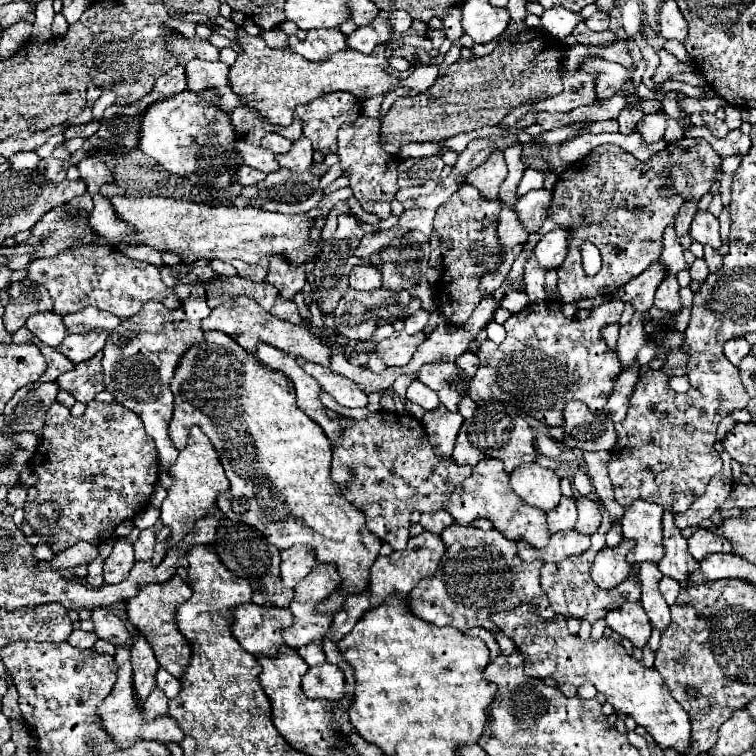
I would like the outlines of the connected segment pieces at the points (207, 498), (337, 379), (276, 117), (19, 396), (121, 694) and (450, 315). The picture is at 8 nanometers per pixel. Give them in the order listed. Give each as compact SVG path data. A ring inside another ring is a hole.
M197 426L191 428L187 446L185 450L179 452L179 458L169 468L169 474L175 478L175 484L167 490L167 498L161 504L161 522L163 526L171 528L167 546L175 546L177 542L183 540L187 532L193 530L199 518L211 514L211 510L217 506L217 496L229 490L229 480L223 472L223 466L219 462L215 448L211 446L209 438Z
M295 358L297 364L307 370L307 374L311 374L325 392L329 392L341 406L347 408L363 408L367 406L367 394L361 392L361 388L357 386L357 382L331 372L327 366L317 366L311 362L305 362L301 358Z
M243 28L237 30L237 42L243 48L243 54L239 54L235 64L229 68L229 84L239 98L245 98L249 106L267 116L271 124L289 126L297 106L307 104L327 92L343 90L351 92L359 100L367 100L399 88L399 78L385 70L389 66L385 56L387 44L377 46L373 54L343 50L331 58L311 62L295 54L291 48L269 48L261 36L249 36Z
M33 382L15 392L3 408L5 434L33 432L41 434L47 422L47 410L57 400L57 382Z
M117 646L115 652L115 660L119 664L119 674L117 674L117 686L113 688L113 692L109 694L109 698L105 698L105 702L99 706L97 714L103 720L103 728L109 732L109 736L115 740L115 744L119 748L125 746L133 746L133 742L139 740L155 740L161 744L179 744L183 738L183 730L177 726L177 720L169 714L165 716L157 716L155 720L145 720L145 708L141 706L141 700L137 698L137 692L133 690L133 666L131 666L131 658L129 658L129 648L125 646Z
M461 184L461 188L441 204L435 214L435 232L441 238L439 248L443 262L441 278L435 284L435 304L445 320L455 326L463 326L475 306L485 298L479 290L481 274L489 274L489 270L501 266L501 242L497 238L499 210L499 200L485 200L473 186Z

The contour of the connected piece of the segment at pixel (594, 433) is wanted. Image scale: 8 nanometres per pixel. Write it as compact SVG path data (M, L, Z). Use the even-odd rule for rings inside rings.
M569 402L565 406L565 444L579 450L613 450L617 432L605 414L593 414L583 402Z

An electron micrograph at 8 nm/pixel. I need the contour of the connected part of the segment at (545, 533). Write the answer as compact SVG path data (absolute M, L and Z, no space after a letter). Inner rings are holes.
M493 458L481 460L473 468L473 474L465 482L461 482L461 486L457 486L453 490L453 494L449 496L449 500L445 502L443 508L461 526L471 524L477 518L487 518L487 520L493 522L493 526L505 538L525 540L535 548L543 548L549 542L549 536L551 536L549 530L547 530L545 512L541 512L539 508L529 506L527 502L521 502L521 498L517 498L517 494L509 486L509 474L503 470L503 464L499 460L493 460Z

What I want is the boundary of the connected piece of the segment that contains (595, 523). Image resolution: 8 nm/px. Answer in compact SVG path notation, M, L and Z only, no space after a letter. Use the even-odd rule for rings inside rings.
M585 496L585 498L577 500L577 510L579 510L579 520L577 520L575 530L585 536L595 534L599 528L599 522L601 522L601 514L599 514L597 504Z

